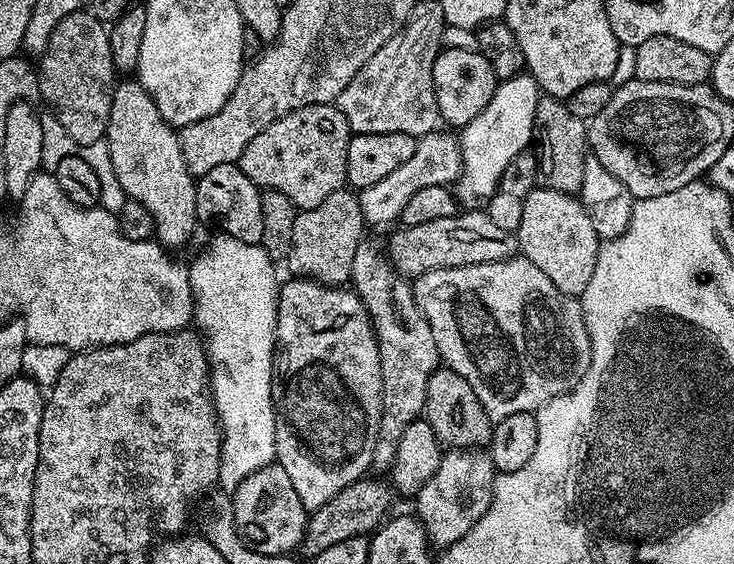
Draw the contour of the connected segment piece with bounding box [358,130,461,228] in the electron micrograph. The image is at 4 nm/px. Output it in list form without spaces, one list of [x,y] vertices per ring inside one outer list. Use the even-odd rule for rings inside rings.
[[[437,130],[419,137],[414,158],[402,162],[402,166],[398,166],[394,174],[374,182],[374,186],[359,189],[360,209],[365,225],[377,224],[380,228],[386,227],[387,224],[395,225],[402,210],[406,210],[406,202],[410,202],[410,198],[418,194],[418,190],[426,190],[426,186],[455,185],[460,176],[460,142],[451,131],[448,132]]]

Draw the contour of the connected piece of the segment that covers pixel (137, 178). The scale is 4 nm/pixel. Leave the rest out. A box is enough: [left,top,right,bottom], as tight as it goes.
[106,79,198,250]

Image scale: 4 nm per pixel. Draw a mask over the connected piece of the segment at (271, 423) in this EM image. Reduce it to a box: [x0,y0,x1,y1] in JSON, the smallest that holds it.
[188,234,281,494]

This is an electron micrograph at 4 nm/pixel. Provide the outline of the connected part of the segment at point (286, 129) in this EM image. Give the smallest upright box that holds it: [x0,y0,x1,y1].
[238,103,349,209]

